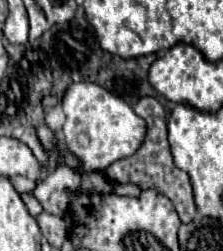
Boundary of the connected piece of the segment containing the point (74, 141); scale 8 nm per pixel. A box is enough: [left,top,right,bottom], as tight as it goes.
[61,82,147,174]

